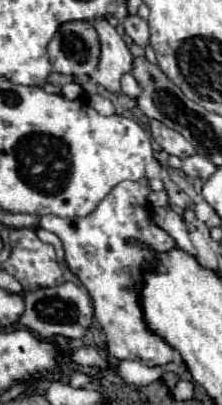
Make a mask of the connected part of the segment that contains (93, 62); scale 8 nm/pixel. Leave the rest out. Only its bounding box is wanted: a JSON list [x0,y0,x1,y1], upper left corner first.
[48,22,100,76]

